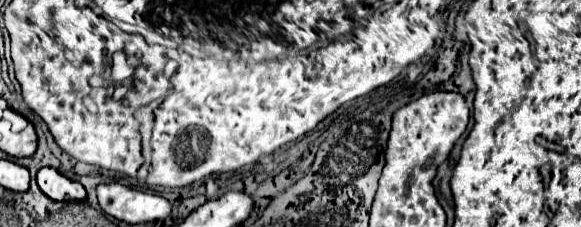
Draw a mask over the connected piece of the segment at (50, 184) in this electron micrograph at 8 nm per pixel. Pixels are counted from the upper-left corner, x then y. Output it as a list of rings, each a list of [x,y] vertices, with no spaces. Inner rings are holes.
[[[42,168],[36,174],[40,190],[52,200],[86,200],[86,190],[82,184],[62,176],[54,168]]]

